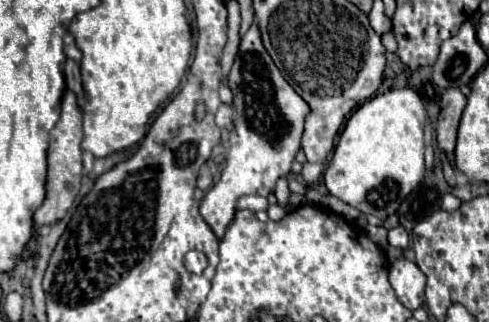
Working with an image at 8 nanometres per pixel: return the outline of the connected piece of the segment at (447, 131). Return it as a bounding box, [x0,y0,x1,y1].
[437,88,467,162]

